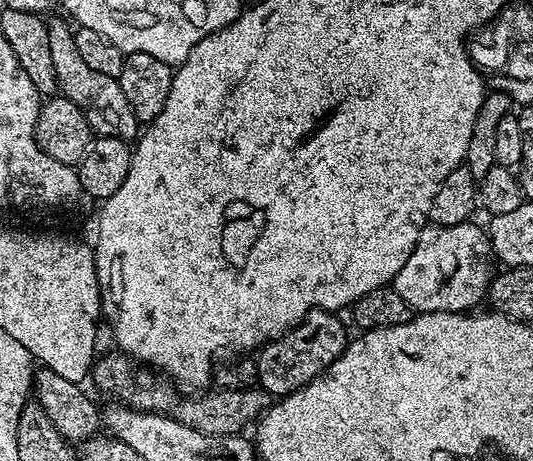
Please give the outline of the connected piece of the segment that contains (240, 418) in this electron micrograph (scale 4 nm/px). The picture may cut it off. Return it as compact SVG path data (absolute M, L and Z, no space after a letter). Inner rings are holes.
M100 355L93 368L93 380L95 378L96 386L105 395L111 396L107 398L118 398L132 410L159 412L171 416L175 420L180 420L185 426L203 432L206 436L240 435L244 430L250 429L273 403L271 393L258 386L245 390L215 390L212 391L212 396L191 394L186 397L188 400L182 400L178 396L180 393L176 385L170 379L156 374L146 366L135 366L132 372L123 372L124 357L114 355Z

